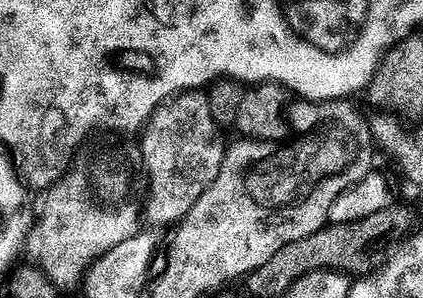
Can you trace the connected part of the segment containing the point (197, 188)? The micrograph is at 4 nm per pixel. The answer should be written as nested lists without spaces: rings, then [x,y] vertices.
[[[202,90],[180,91],[178,95],[160,103],[146,127],[142,128],[143,140],[139,143],[139,151],[143,154],[143,167],[147,170],[147,179],[151,182],[151,196],[147,199],[147,219],[151,223],[174,224],[183,218],[189,208],[195,204],[197,197],[217,177],[219,166],[223,160],[224,144],[219,144],[220,130],[213,117],[210,116],[209,101]]]

